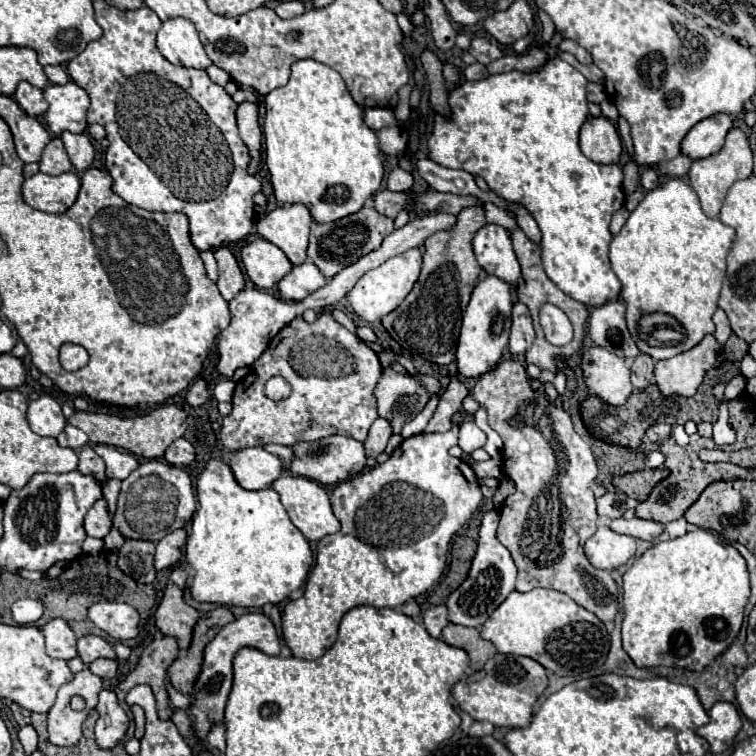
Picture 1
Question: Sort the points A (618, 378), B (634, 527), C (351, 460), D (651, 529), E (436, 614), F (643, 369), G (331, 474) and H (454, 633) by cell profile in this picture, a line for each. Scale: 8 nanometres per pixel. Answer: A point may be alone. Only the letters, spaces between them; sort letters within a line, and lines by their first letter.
A
B D
C G
E
F
H

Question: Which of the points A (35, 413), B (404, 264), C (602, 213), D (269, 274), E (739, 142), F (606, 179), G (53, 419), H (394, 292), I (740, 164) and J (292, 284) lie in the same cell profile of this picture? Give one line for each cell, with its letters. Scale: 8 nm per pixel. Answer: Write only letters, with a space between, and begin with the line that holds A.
A G
B H
C F
D
E I
J

